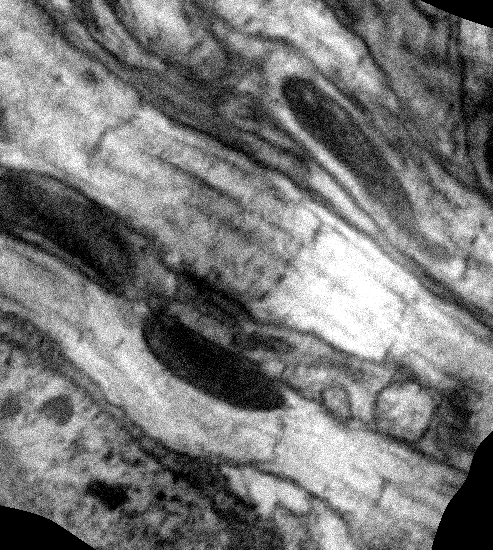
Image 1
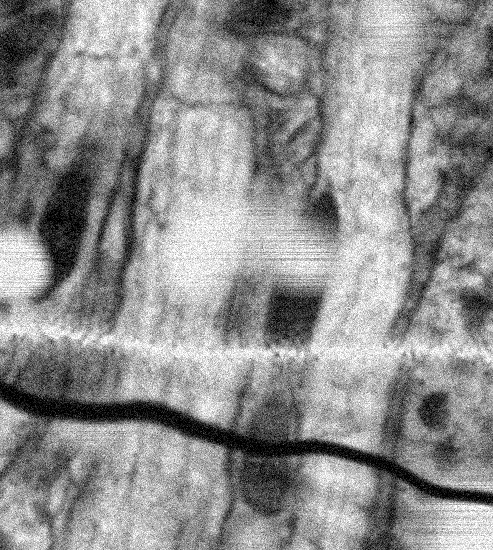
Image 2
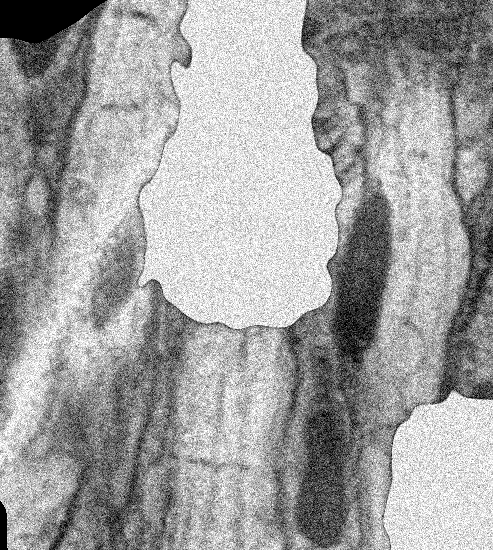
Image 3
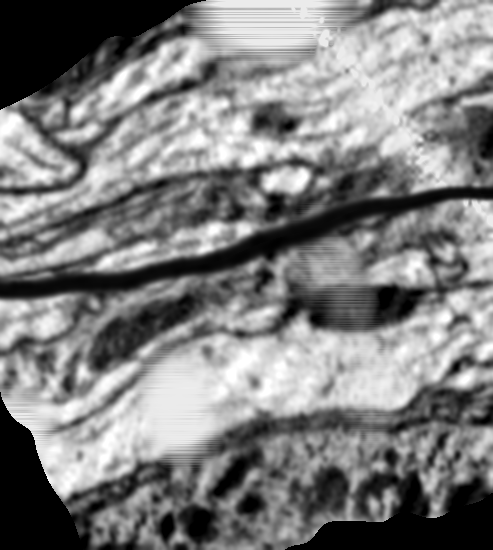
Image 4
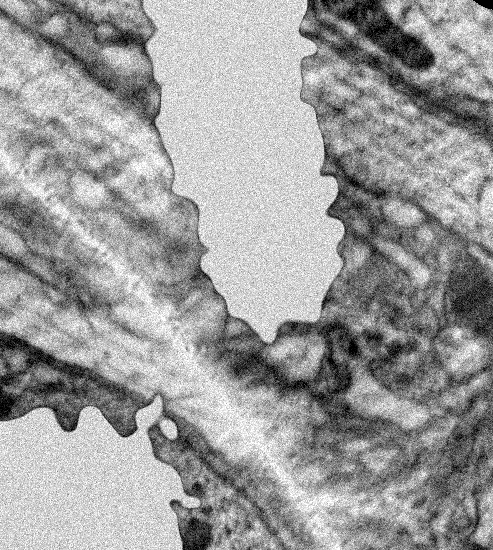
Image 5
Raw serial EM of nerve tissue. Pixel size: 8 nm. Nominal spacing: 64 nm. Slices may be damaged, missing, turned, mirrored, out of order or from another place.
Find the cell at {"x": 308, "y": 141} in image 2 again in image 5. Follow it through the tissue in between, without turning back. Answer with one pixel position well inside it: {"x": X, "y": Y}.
{"x": 341, "y": 350}

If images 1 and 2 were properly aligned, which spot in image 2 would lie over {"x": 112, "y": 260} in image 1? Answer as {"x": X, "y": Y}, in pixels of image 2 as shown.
{"x": 271, "y": 420}

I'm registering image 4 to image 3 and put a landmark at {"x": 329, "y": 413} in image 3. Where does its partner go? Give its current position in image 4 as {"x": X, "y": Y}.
{"x": 218, "y": 300}

